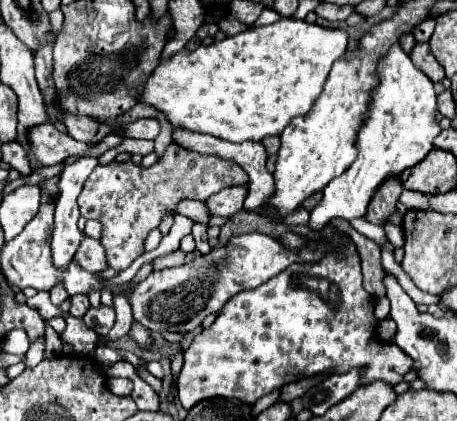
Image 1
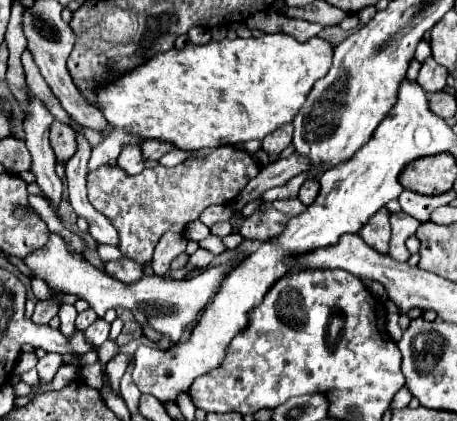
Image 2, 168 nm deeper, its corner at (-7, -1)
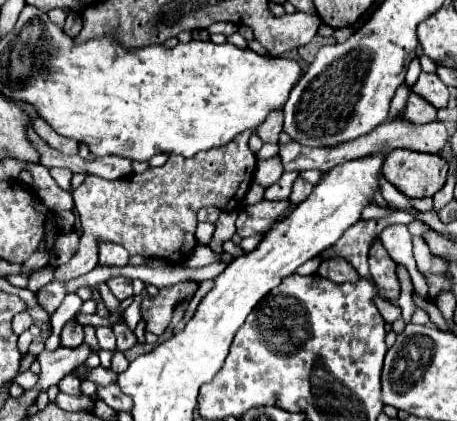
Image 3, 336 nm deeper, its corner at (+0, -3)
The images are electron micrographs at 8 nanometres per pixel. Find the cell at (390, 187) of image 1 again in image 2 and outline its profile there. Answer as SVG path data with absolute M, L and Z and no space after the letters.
M383 207L379 209L359 231L363 241L379 253L389 253L389 239L391 239L391 225L389 225L389 211Z

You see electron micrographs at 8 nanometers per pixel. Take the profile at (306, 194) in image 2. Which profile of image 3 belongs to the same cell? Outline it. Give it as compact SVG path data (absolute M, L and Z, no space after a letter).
M296 179L294 181L294 187L292 187L292 195L290 195L290 203L294 203L294 205L298 205L300 201L306 201L308 199L308 195L310 195L310 191L312 191L312 185L310 183L306 183L304 179Z

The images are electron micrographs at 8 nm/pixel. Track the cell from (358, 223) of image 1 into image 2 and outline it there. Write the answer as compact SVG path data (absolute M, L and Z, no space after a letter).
M403 211L391 213L391 229L393 231L391 231L391 251L389 251L389 255L395 261L405 263L411 257L411 253L405 247L405 241L411 235L415 235L417 227L419 227L419 221L415 217L411 217L411 215L403 213Z

